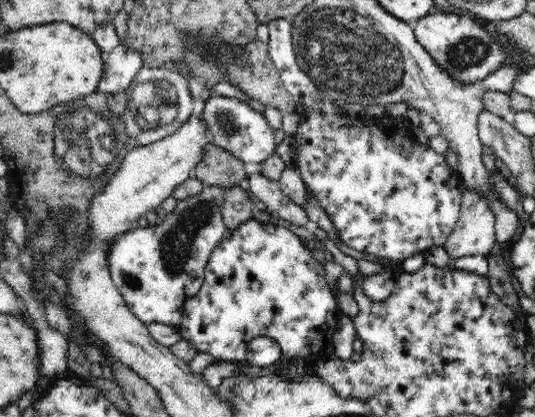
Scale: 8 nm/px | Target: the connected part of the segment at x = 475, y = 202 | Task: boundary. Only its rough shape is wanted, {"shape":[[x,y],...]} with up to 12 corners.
{"shape":[[463,189],[459,221],[443,245],[453,262],[490,256],[495,212]]}

